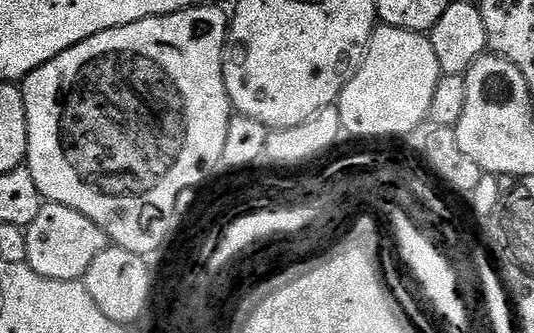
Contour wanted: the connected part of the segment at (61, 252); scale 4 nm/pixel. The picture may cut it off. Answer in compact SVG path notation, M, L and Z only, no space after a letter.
M43 203L40 214L36 214L36 219L25 230L28 238L26 263L36 274L53 280L81 281L96 256L108 247L104 230L100 230L92 218L59 204Z

